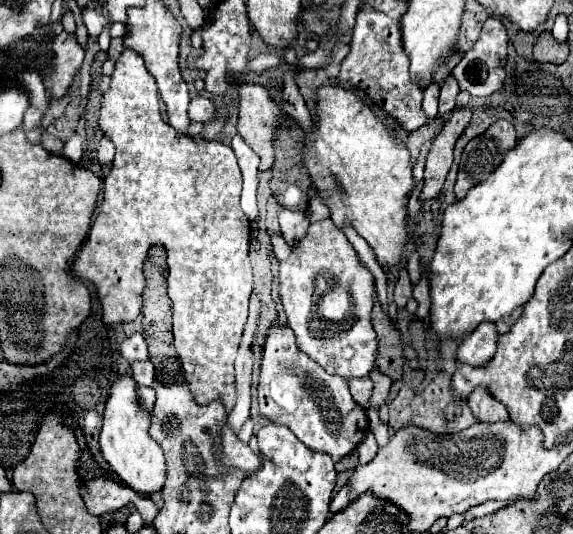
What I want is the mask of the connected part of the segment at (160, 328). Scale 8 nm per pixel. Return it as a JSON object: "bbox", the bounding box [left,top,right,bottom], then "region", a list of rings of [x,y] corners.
{"bbox":[142,246,182,384],"region":[[[152,246],[148,252],[148,258],[144,262],[144,276],[146,276],[146,288],[144,288],[144,304],[142,304],[142,326],[144,326],[144,338],[148,342],[150,350],[150,362],[154,364],[156,378],[166,384],[182,382],[182,376],[174,374],[178,366],[176,364],[176,348],[172,340],[172,302],[166,296],[166,250],[164,246]]]}

